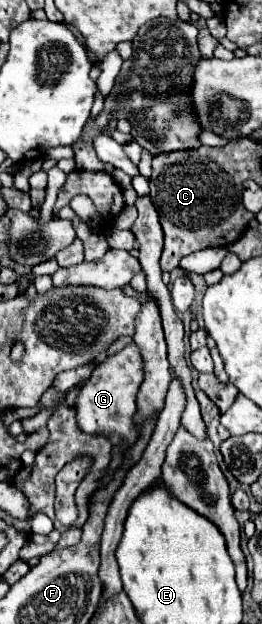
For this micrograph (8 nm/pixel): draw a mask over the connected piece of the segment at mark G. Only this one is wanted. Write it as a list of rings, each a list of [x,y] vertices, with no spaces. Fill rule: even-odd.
[[[134,343],[126,345],[122,351],[106,357],[106,361],[98,363],[92,371],[92,377],[84,383],[78,399],[76,399],[76,417],[78,427],[86,433],[104,433],[112,439],[114,445],[118,443],[134,443],[138,439],[138,429],[134,427],[134,413],[136,413],[136,393],[144,379],[142,367],[142,353]]]

